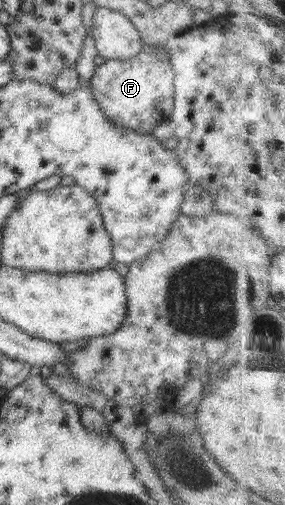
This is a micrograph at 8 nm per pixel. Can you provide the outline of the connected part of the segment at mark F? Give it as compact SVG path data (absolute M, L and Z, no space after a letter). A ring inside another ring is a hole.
M153 44L131 59L105 60L96 67L90 86L93 98L111 123L133 131L151 131L155 125L168 121L167 113L174 106L174 79L174 67L165 44Z

